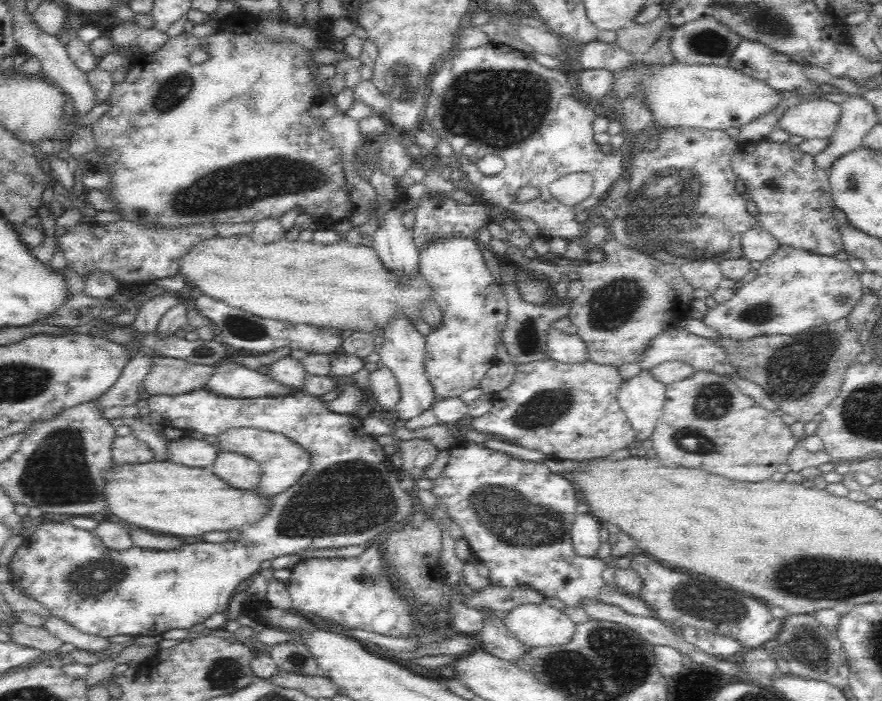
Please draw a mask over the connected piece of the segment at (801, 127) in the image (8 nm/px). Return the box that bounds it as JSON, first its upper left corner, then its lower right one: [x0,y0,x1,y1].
[777,98,841,139]

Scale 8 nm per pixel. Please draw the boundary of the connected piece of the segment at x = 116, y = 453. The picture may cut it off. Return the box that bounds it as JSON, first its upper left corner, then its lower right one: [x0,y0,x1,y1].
[110,434,154,464]

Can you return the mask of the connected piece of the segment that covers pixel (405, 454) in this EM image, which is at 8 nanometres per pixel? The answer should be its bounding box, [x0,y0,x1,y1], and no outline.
[397,438,439,479]

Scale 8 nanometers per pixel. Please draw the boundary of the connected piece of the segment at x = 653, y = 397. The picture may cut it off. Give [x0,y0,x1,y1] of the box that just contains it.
[617,370,667,444]

